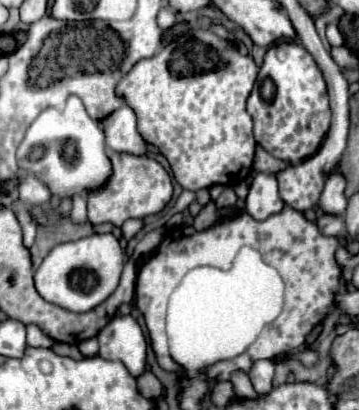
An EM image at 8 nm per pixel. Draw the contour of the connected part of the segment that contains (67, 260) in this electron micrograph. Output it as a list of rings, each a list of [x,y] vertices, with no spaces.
[[[112,233],[90,235],[72,243],[56,245],[36,269],[36,289],[48,301],[72,313],[86,313],[100,305],[118,287],[124,269],[124,251]]]

